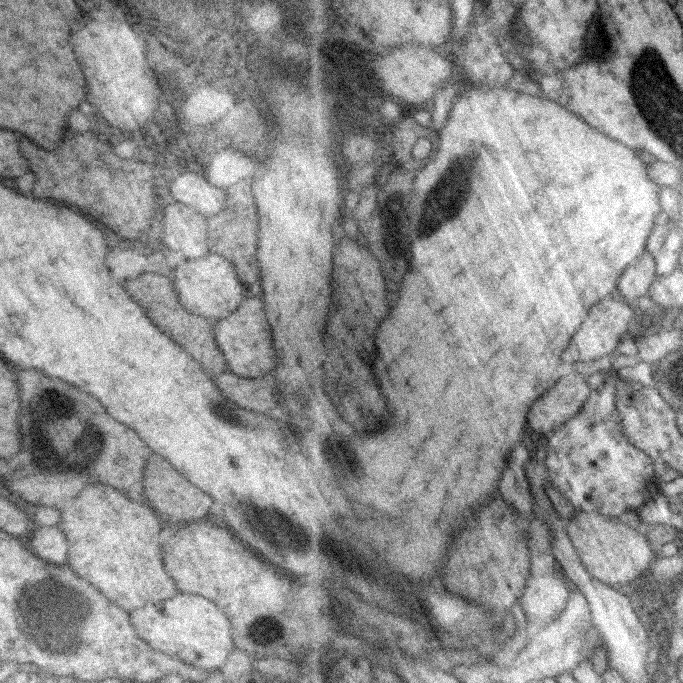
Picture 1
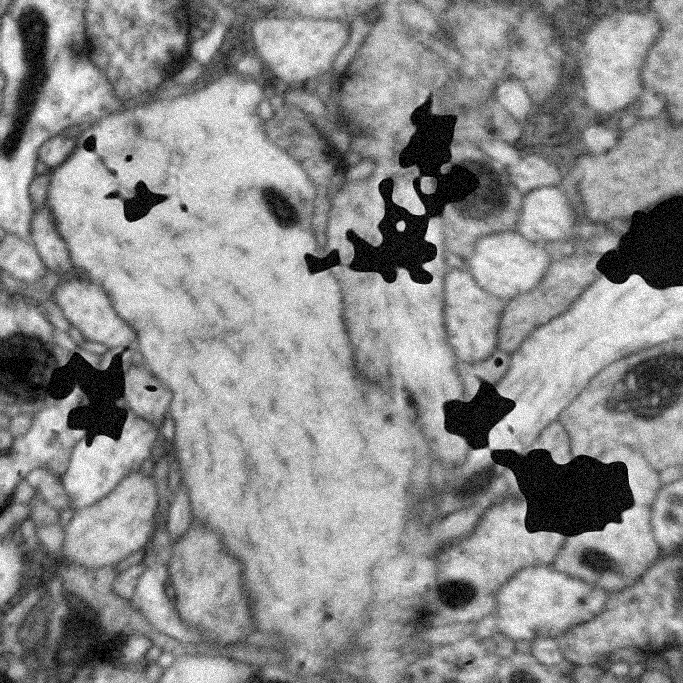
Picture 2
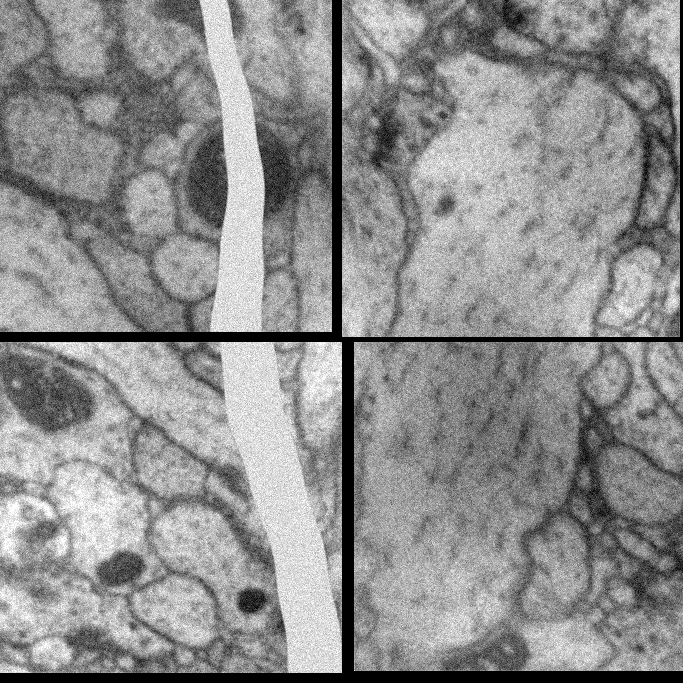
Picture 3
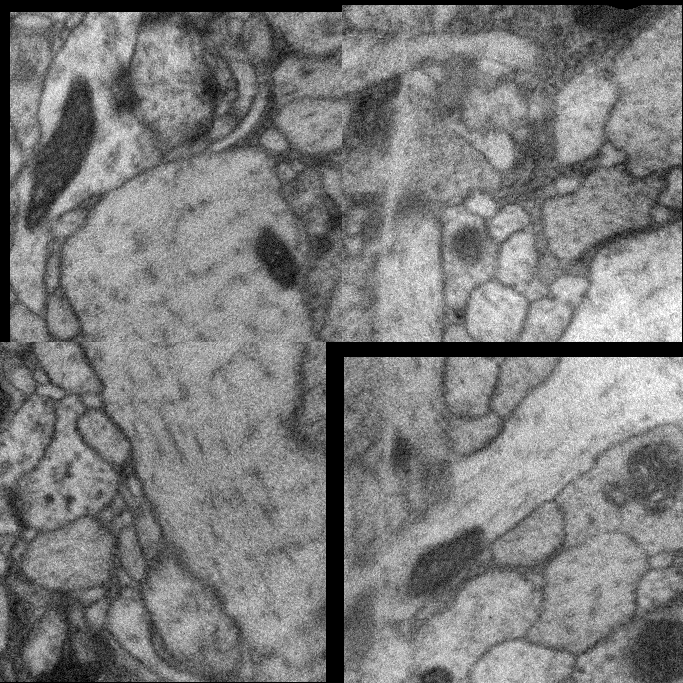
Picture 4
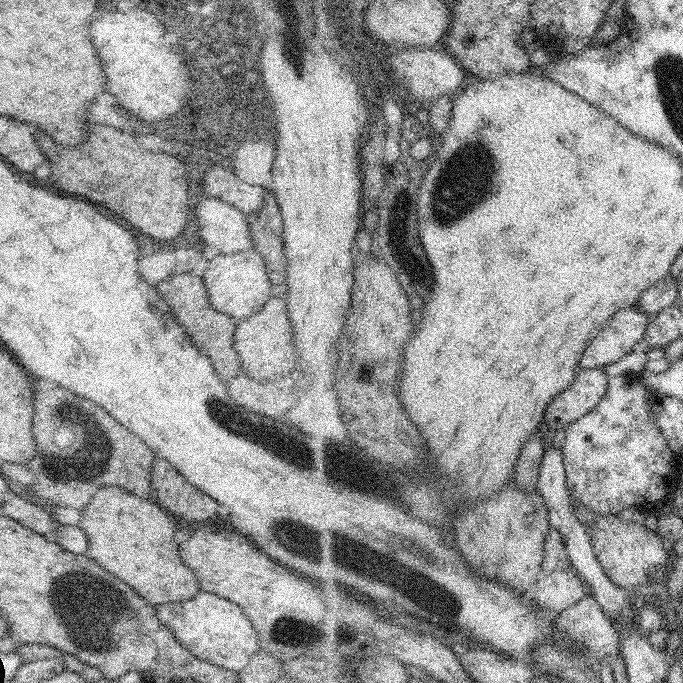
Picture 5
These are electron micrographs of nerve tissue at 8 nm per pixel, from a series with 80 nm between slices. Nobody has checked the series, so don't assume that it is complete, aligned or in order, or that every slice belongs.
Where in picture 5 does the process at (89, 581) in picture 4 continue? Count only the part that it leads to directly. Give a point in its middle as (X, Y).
(631, 554)

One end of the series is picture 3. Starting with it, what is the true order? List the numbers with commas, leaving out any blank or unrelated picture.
3, 2, 4, 1, 5

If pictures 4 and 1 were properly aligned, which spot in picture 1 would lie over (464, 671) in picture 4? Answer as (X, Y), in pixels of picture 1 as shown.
(225, 620)

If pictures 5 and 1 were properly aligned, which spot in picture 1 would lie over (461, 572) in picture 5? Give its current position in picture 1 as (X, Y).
(444, 576)

